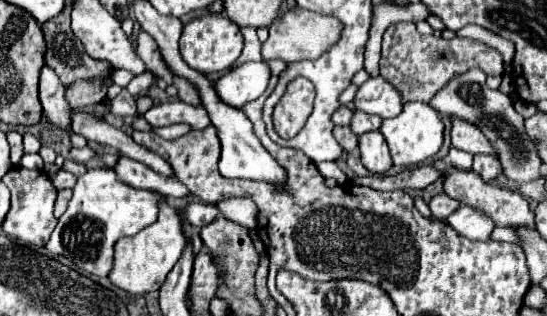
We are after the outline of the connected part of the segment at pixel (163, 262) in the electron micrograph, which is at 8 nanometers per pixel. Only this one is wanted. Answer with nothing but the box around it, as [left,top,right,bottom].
[108,201,186,295]

